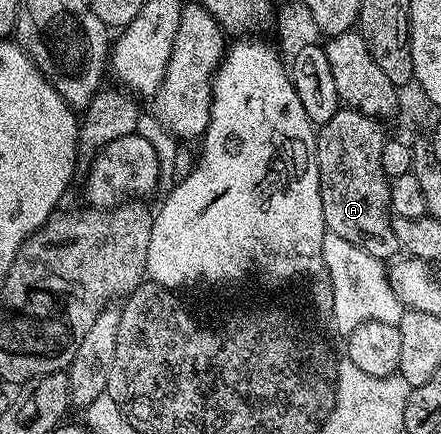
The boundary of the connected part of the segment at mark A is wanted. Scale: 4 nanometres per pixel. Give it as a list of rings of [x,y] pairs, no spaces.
[[[341,108],[329,122],[317,132],[316,162],[319,166],[320,198],[323,207],[323,220],[326,231],[359,246],[377,260],[390,261],[401,252],[399,240],[395,237],[390,218],[390,179],[382,166],[382,148],[387,139],[382,124],[371,117],[350,108]]]

